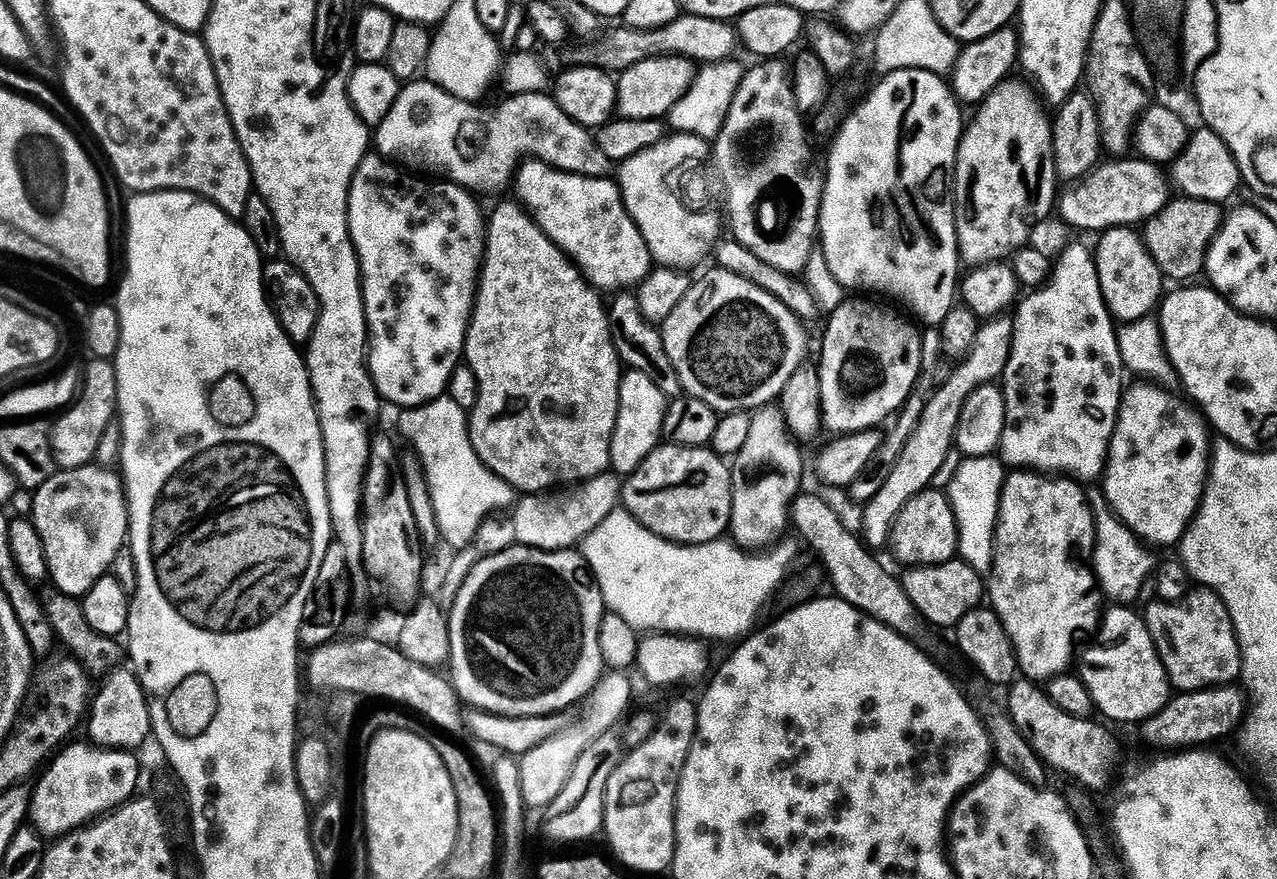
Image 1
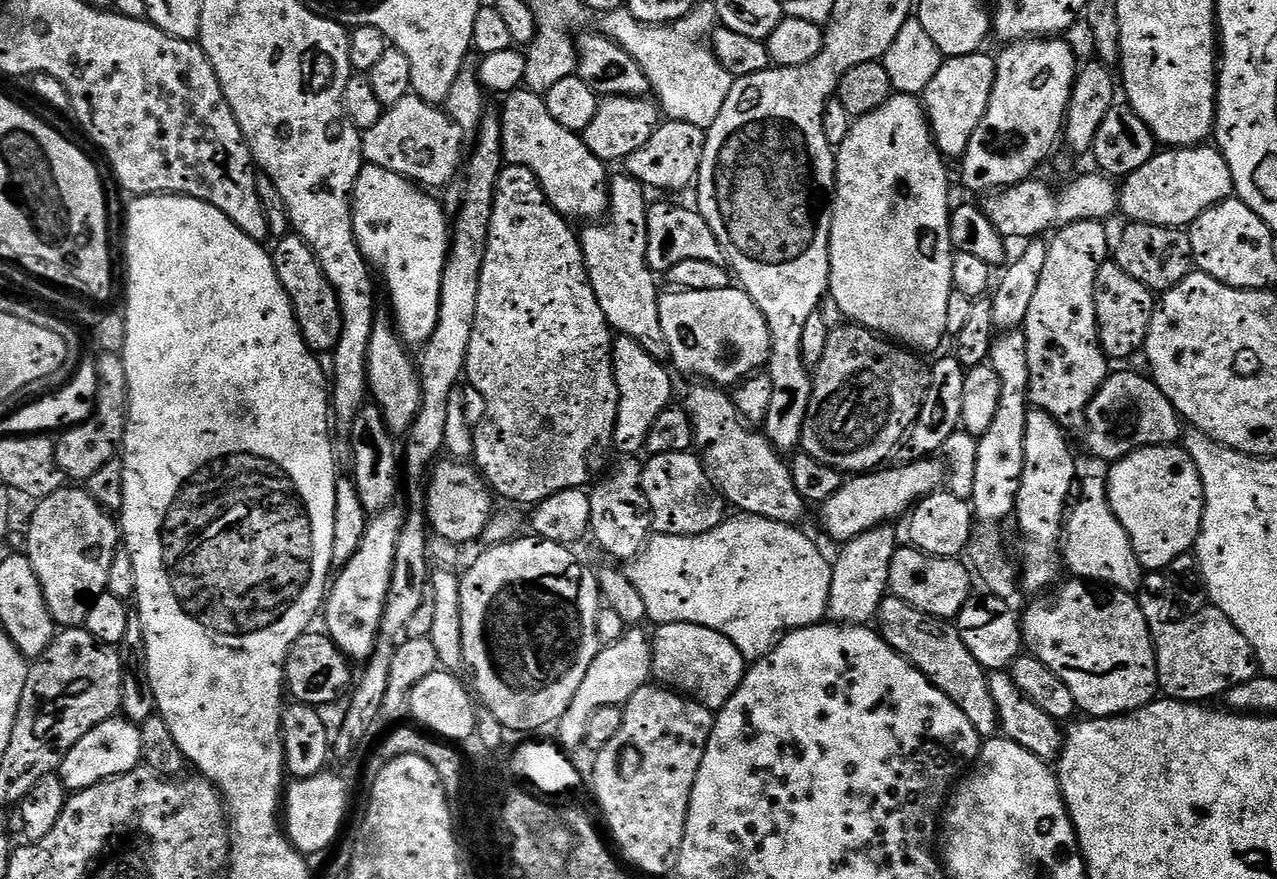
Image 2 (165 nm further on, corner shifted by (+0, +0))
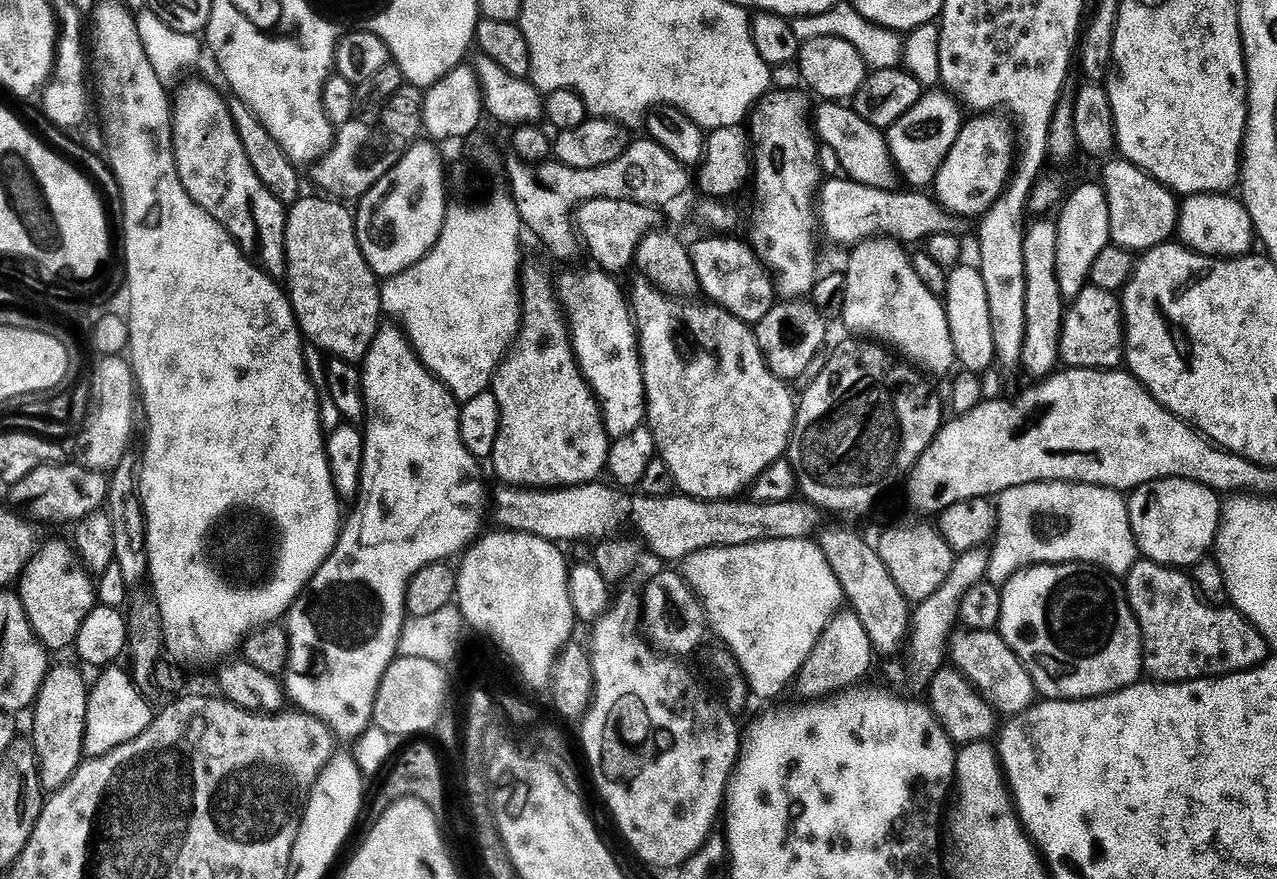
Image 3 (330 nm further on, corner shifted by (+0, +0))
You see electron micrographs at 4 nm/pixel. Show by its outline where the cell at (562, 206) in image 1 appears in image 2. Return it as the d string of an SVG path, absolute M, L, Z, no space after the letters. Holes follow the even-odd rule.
M517 90L503 97L504 112L499 113L501 122L501 138L504 147L504 158L508 164L526 166L538 178L548 203L555 212L565 218L577 216L583 222L596 222L608 211L608 190L610 172L607 172L605 161L590 154L590 146L586 146L583 135L566 130L566 126L558 126L554 122L550 110L546 106L544 96L539 92Z

